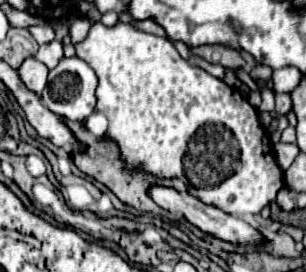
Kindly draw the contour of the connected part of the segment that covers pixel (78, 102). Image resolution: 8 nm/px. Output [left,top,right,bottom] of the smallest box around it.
[42,57,98,121]

